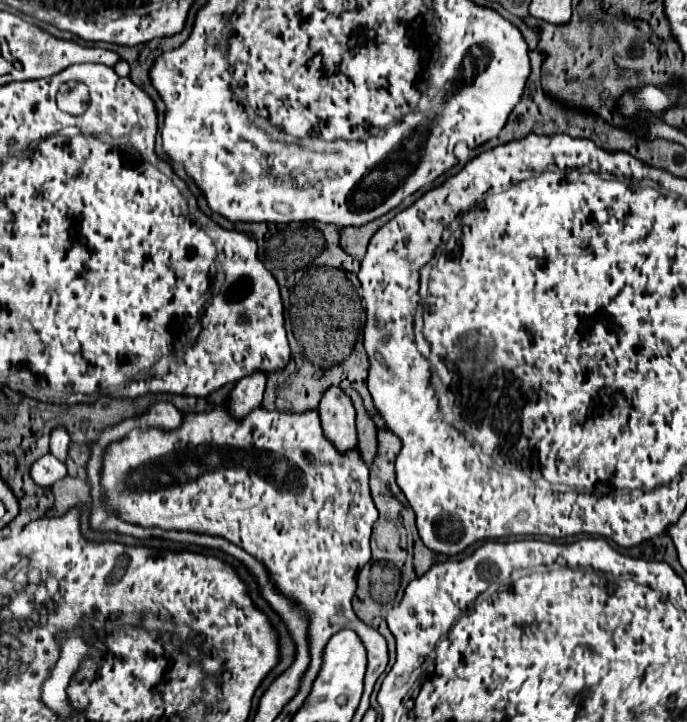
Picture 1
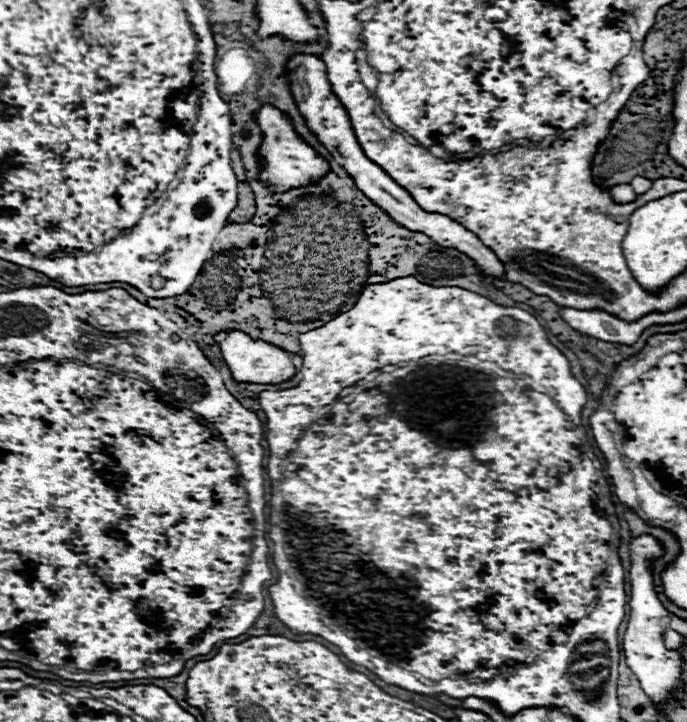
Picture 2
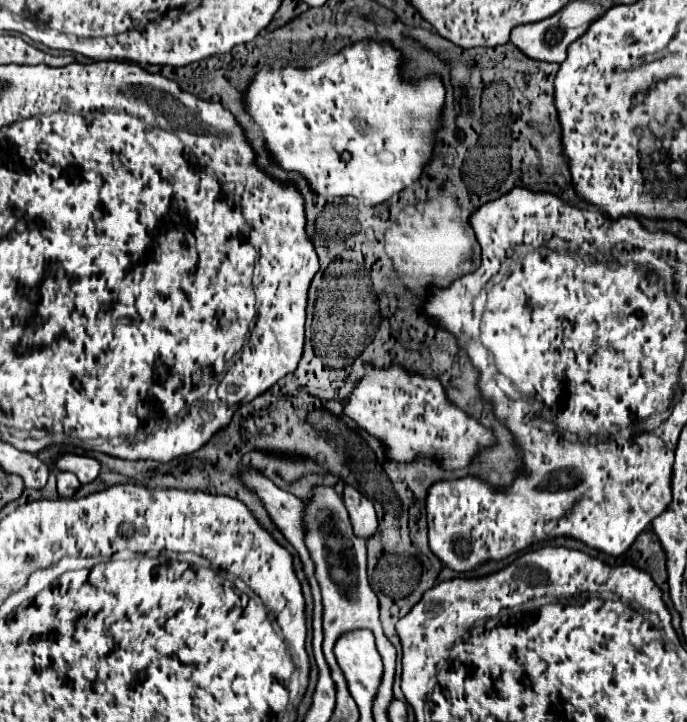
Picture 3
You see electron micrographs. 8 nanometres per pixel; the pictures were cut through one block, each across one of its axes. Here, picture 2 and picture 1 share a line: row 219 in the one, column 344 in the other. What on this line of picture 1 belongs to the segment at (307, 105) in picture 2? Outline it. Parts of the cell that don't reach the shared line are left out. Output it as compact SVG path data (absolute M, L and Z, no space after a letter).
M330 386L320 400L318 414L322 420L324 434L336 448L350 450L358 444L354 426L356 410L350 396L344 390L340 390L338 386Z

